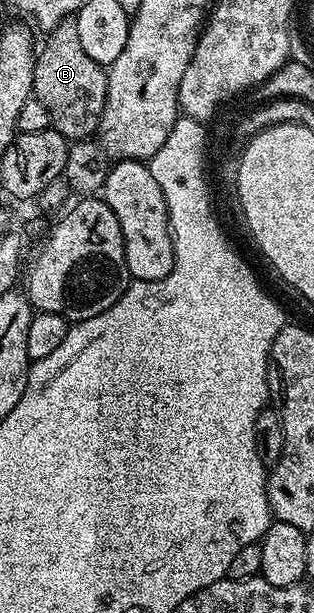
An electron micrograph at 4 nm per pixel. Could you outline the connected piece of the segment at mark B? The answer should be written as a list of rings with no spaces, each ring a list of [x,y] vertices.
[[[66,20],[44,35],[45,47],[40,47],[37,63],[33,73],[33,97],[38,98],[51,112],[52,129],[58,130],[63,137],[70,140],[89,140],[97,133],[97,125],[101,123],[103,108],[107,100],[106,67],[100,66],[91,56],[87,56],[83,44],[79,40],[79,28],[76,21]]]

